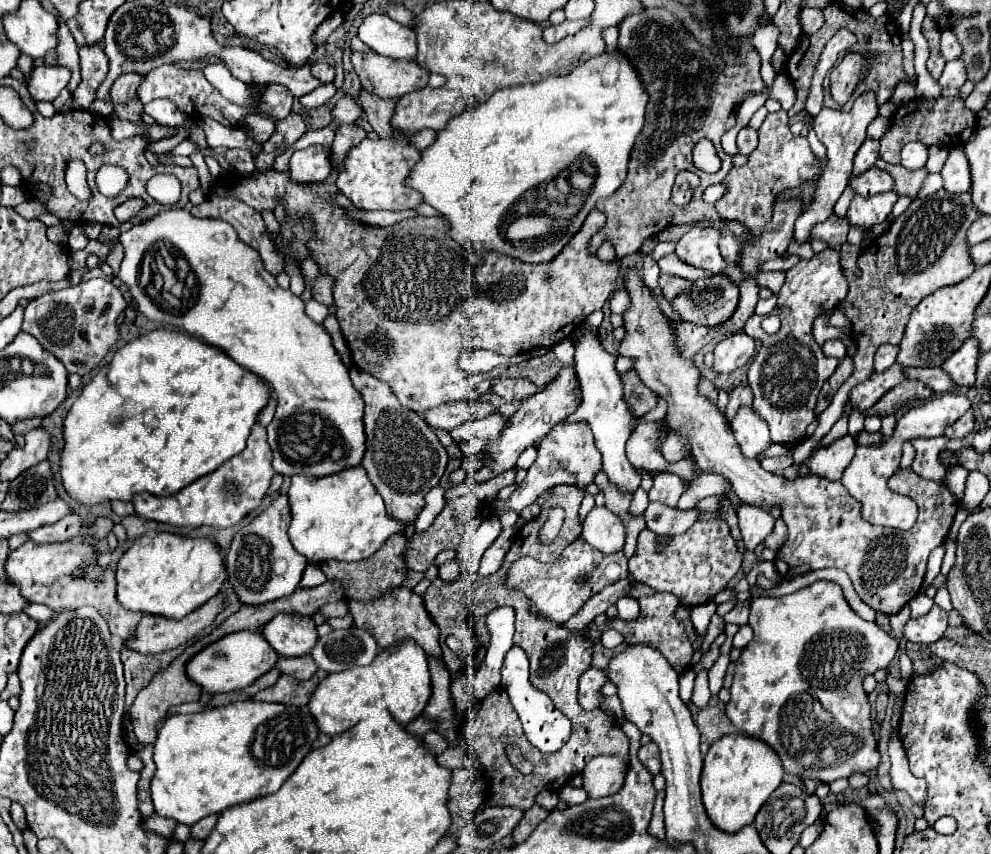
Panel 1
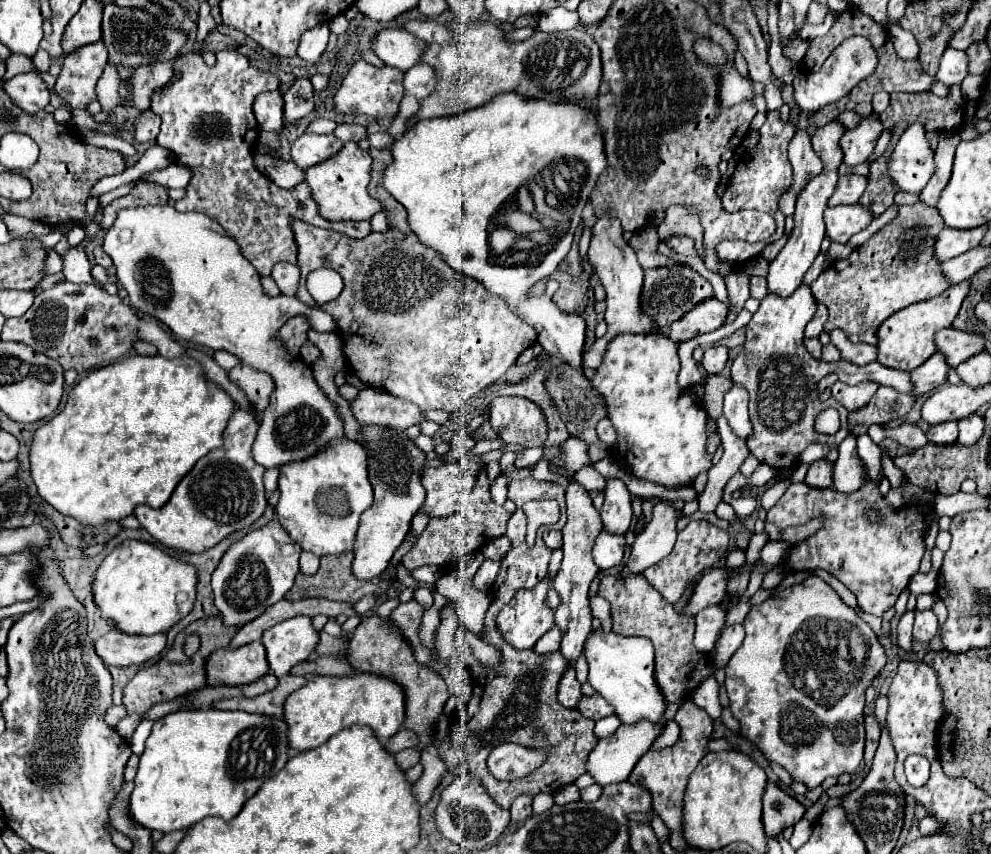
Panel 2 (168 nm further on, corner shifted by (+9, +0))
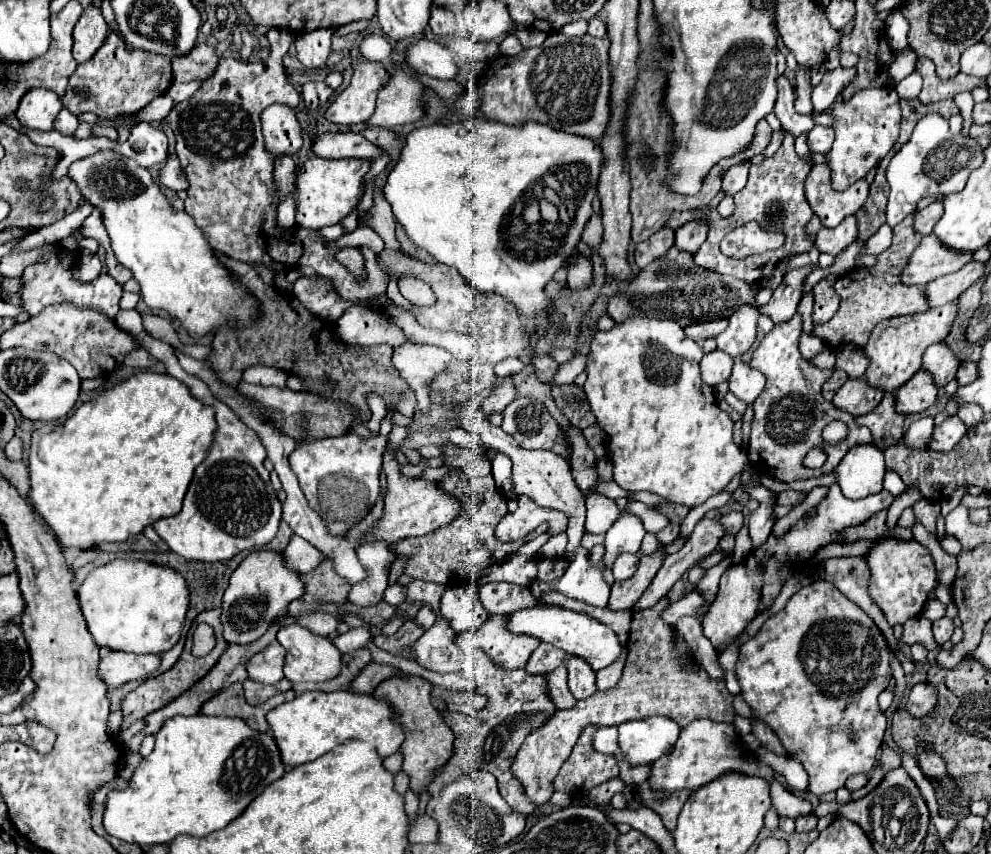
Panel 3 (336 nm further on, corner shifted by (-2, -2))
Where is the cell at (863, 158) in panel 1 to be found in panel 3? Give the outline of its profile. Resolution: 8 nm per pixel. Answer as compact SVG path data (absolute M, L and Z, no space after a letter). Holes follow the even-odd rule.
M866 88L856 92L850 100L838 100L832 106L836 140L826 154L830 180L834 190L846 190L856 180L864 178L878 162L892 150L900 132L900 104L894 88Z

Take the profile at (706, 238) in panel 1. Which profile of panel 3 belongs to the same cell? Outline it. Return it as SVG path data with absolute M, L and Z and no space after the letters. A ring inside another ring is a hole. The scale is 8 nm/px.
M688 222L676 230L676 246L680 250L694 254L694 250L698 250L702 246L706 236L708 236L706 222Z

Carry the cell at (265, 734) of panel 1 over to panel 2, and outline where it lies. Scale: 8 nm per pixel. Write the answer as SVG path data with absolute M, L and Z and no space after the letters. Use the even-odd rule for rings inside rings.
M217 708L179 710L159 718L145 742L129 812L137 824L165 834L207 816L231 820L263 782L285 768L287 760L289 740L283 718Z

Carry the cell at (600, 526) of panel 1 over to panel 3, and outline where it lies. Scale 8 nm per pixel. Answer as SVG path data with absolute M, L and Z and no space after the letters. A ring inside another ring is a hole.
M622 554L616 558L612 574L616 580L628 580L638 570L638 556L636 554Z

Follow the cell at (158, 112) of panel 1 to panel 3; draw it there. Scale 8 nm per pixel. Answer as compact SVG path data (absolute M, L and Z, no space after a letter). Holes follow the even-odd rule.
M140 122L132 128L130 138L118 146L118 152L132 158L144 168L152 168L166 162L168 138L162 130L152 128L148 122Z

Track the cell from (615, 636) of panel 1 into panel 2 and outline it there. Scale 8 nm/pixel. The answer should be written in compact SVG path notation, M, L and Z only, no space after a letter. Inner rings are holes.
M601 596L591 598L591 612L595 618L601 618L603 623L601 629L606 633L612 630L610 609L611 606L605 602L605 598L601 598Z

